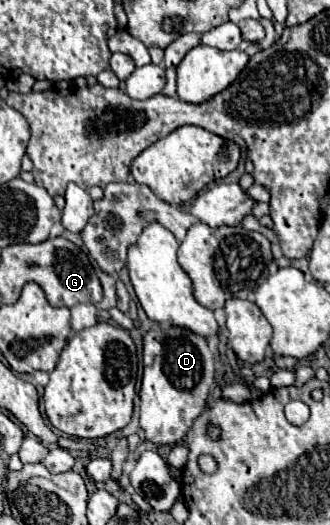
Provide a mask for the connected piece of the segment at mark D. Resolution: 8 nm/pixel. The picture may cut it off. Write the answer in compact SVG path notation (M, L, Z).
M163 325L143 335L143 379L141 379L141 429L155 445L175 445L183 441L193 419L205 409L205 399L213 387L215 359L205 337L175 325Z

